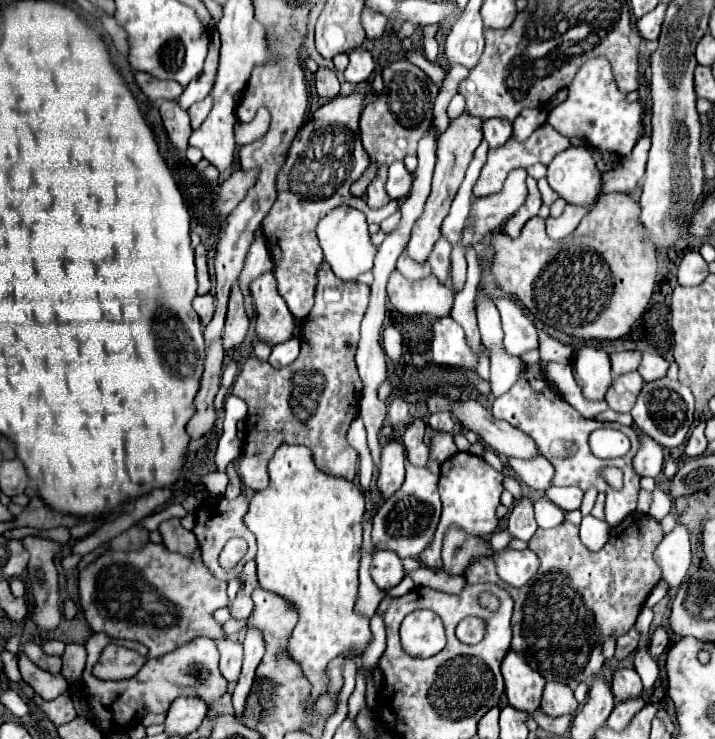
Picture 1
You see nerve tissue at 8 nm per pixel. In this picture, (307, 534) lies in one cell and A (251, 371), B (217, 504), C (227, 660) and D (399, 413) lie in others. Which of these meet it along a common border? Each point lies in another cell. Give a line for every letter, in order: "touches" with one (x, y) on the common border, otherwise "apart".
A: touches (313, 460)
B: touches (249, 529)
C: apart
D: apart

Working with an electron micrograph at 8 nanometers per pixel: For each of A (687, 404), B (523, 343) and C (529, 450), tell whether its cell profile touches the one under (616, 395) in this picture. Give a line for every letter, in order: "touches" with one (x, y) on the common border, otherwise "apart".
A: touches (637, 397)
B: apart
C: apart

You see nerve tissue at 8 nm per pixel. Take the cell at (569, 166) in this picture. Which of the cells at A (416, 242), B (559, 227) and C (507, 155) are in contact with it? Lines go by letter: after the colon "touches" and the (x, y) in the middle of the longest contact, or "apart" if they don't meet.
A: apart
B: touches (577, 206)
C: touches (557, 153)

